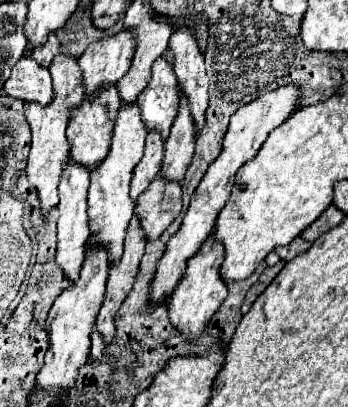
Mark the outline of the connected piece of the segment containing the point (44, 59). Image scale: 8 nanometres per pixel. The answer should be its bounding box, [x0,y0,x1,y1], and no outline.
[28,33,60,67]

